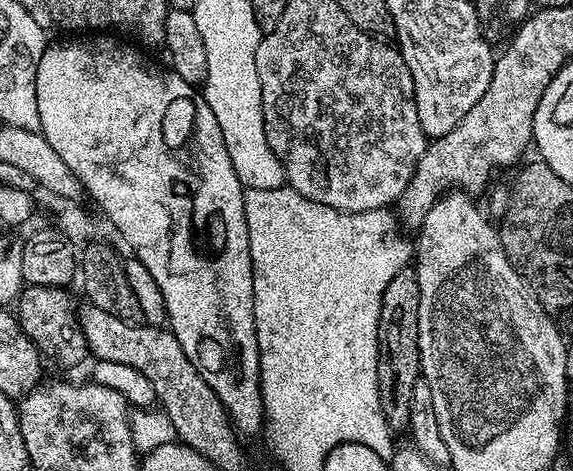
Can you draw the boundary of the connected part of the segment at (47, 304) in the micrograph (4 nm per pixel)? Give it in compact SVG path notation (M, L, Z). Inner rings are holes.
M26 284L16 301L16 319L22 327L22 333L34 341L34 347L43 357L51 356L66 368L88 360L84 330L78 321L78 308L68 293L66 288Z

